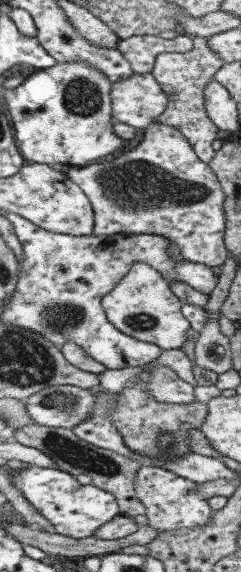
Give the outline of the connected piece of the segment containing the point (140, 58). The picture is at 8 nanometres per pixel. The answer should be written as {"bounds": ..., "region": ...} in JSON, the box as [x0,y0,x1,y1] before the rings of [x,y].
{"bounds":[117,34,192,72],"region":[[[178,34],[173,39],[163,39],[158,35],[135,35],[118,39],[117,51],[130,64],[131,72],[150,72],[155,57],[160,52],[182,53],[192,49],[188,35]]]}

